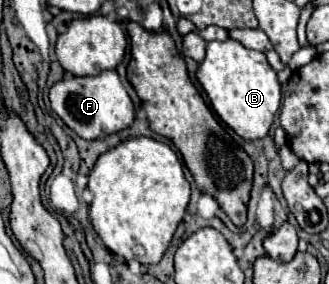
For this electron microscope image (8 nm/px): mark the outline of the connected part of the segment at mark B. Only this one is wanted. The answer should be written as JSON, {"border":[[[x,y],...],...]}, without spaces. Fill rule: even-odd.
{"border":[[[211,41],[207,55],[197,69],[197,81],[211,99],[215,113],[245,141],[263,139],[273,125],[281,101],[281,83],[265,55],[243,47],[239,41]]]}

